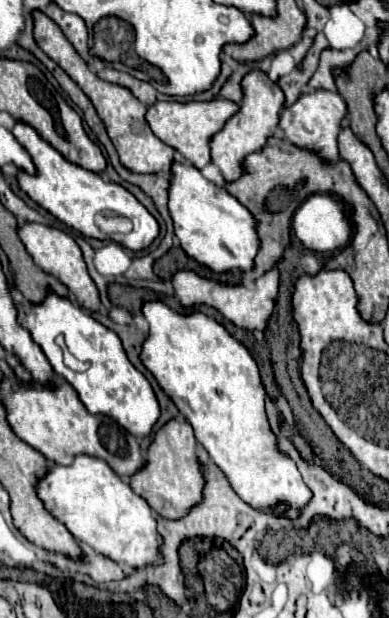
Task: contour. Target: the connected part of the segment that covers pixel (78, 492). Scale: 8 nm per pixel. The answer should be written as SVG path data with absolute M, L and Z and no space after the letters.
M79 454L69 466L49 462L47 470L37 480L37 496L73 536L113 562L139 568L159 560L155 512L129 484L123 484L105 460Z

